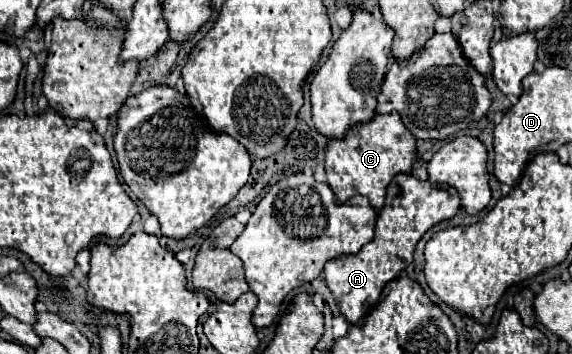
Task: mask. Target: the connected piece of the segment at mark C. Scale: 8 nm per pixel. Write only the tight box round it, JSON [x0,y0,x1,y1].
[325,113,415,209]

